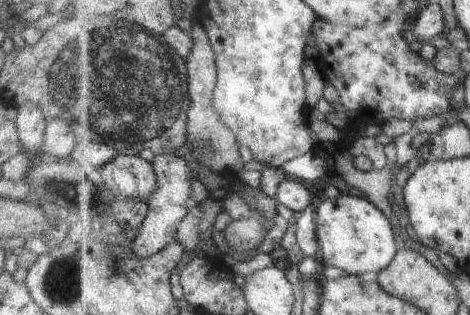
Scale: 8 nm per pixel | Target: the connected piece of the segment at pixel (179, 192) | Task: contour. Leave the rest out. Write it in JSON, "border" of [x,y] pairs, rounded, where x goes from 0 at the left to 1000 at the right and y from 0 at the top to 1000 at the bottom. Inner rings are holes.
{"border":[[[332,492],[328,514],[334,559],[338,562],[338,597],[313,638],[317,667],[309,705],[291,724],[289,749],[279,768],[277,784],[291,813],[317,819],[345,797],[355,778],[372,771],[372,743],[394,689],[406,673],[411,629],[411,584],[402,578],[402,527],[394,508],[377,508],[368,492]]]}

